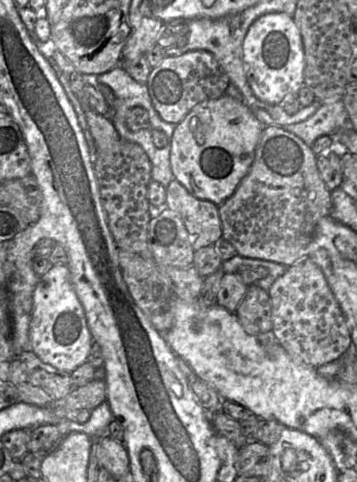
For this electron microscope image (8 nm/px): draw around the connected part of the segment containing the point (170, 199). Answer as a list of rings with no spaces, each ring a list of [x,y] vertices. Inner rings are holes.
[[[176,179],[166,186],[165,207],[181,218],[194,251],[214,245],[222,237],[219,206],[196,198]]]

